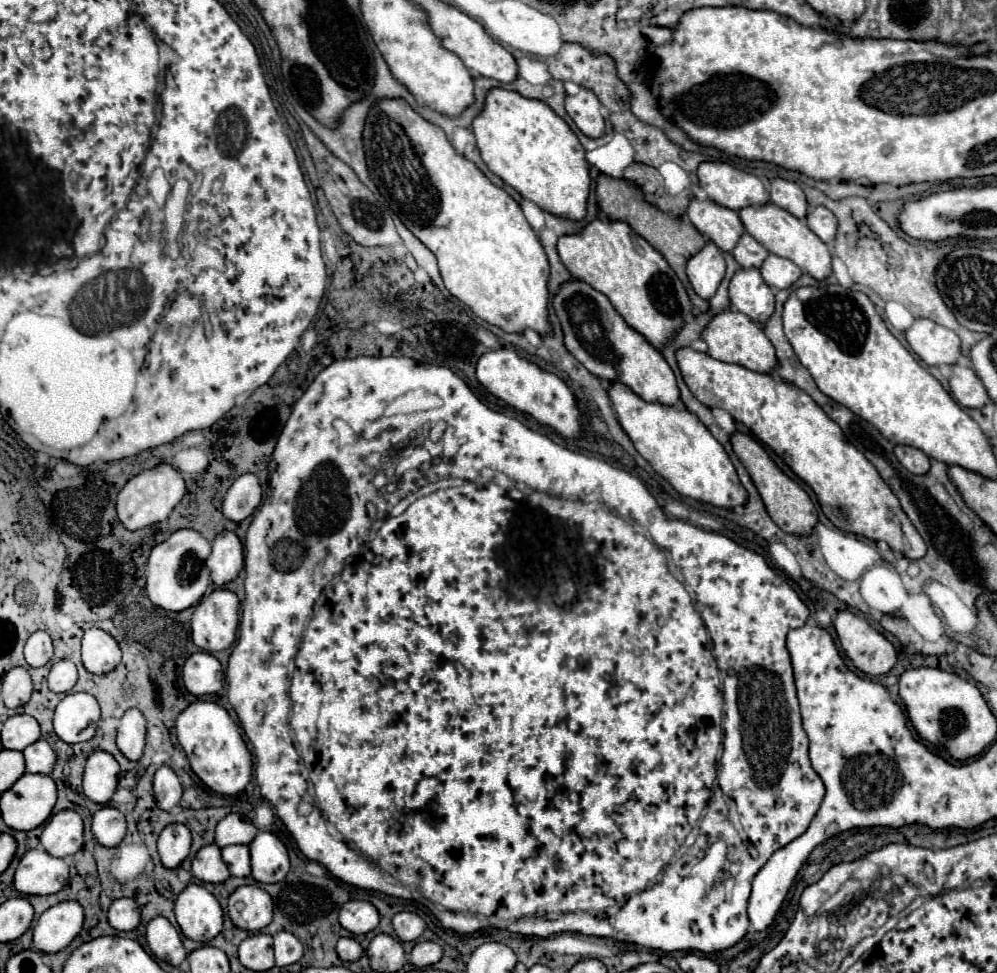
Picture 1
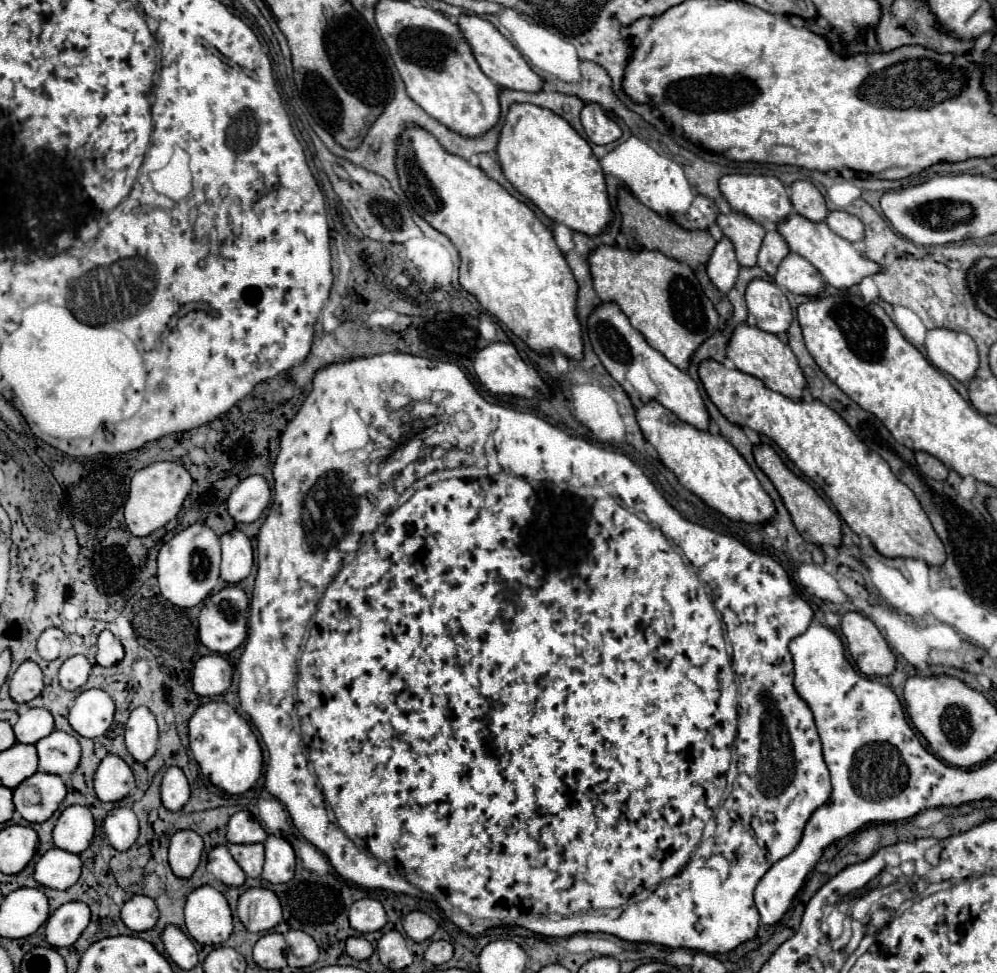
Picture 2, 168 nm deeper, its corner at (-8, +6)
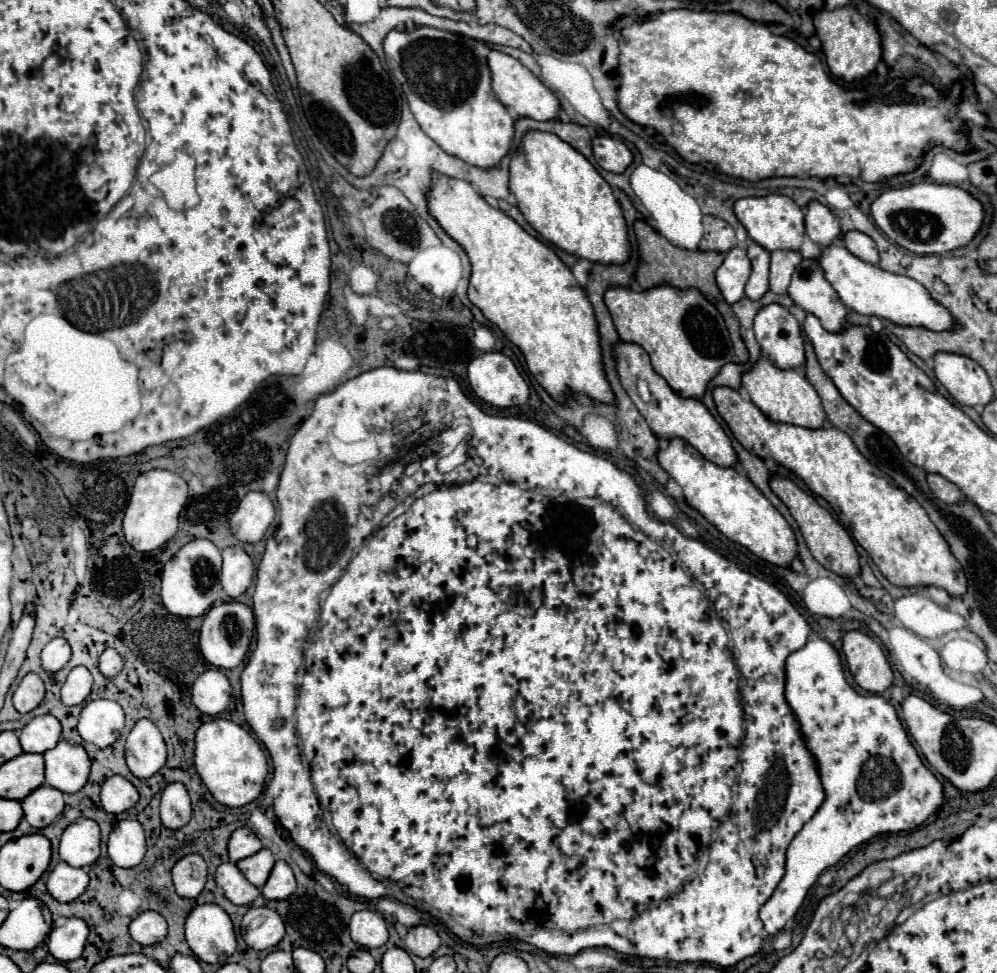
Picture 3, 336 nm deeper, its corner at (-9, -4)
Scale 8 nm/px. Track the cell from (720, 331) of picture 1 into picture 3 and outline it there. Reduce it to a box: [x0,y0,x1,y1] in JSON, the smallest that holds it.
[742,355,826,427]

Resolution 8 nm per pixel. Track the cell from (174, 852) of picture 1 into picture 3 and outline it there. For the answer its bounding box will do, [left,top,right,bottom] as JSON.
[172,853,206,899]

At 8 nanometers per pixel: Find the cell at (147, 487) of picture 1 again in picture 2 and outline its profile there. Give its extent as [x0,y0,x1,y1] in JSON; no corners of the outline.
[125,461,193,537]

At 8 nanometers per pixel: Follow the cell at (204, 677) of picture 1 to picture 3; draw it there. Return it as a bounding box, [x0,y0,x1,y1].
[192,669,230,715]

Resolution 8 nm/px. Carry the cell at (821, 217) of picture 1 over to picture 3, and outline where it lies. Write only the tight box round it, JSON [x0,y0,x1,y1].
[842,231,878,265]

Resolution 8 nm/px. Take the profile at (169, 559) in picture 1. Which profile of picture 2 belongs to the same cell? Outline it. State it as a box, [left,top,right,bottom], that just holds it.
[157,525,221,607]

